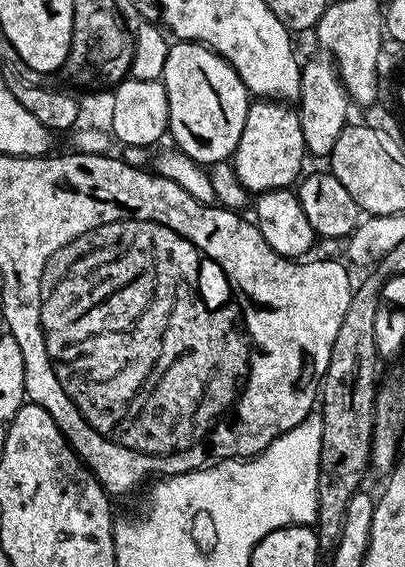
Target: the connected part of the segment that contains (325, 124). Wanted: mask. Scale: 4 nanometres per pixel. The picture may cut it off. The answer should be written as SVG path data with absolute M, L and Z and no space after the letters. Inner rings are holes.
M316 54L300 68L297 112L306 152L325 159L330 156L333 144L348 122L347 111L351 108L351 100L339 78L334 60L328 54Z

